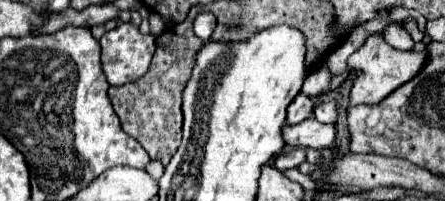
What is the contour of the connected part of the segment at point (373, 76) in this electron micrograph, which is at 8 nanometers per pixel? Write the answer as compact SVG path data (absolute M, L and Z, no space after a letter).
M371 36L355 54L351 54L348 59L347 72L333 78L333 86L329 88L329 92L333 92L347 78L349 72L360 69L363 72L353 82L353 88L349 94L349 106L359 106L359 104L375 106L377 102L385 100L391 92L395 92L399 86L409 82L417 74L417 70L421 70L423 64L425 64L425 52L401 52L385 44L385 40L381 40L379 36Z

